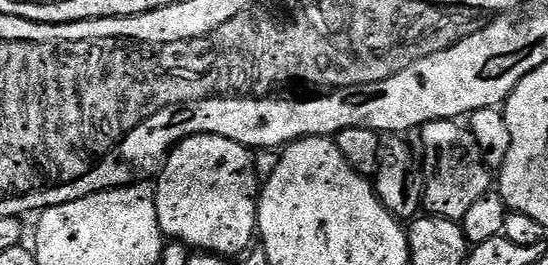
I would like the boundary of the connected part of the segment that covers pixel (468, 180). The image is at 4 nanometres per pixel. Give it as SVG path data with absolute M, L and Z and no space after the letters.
M455 120L427 122L419 127L417 132L410 135L409 142L412 147L419 146L419 152L417 148L417 164L419 160L419 166L423 169L423 180L421 176L422 209L428 215L462 223L465 212L469 210L474 200L479 200L481 196L485 196L492 189L493 174L485 165L483 153L479 150L477 140L471 134L470 129L466 125L459 125L463 124Z

